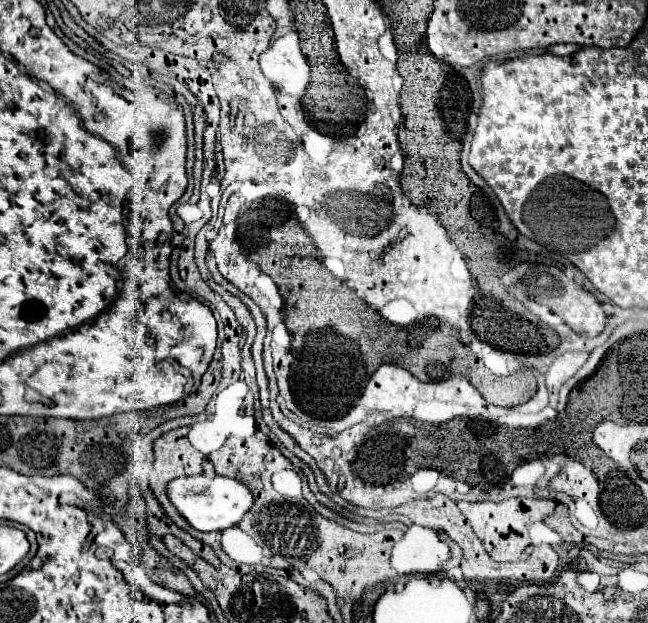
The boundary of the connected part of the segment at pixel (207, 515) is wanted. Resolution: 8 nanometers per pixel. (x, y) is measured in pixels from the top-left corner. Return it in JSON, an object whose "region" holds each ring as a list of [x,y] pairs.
{"region":[[[191,476],[191,478],[175,478],[169,486],[169,498],[175,504],[175,508],[183,514],[183,518],[201,532],[213,532],[213,530],[225,530],[231,526],[237,526],[241,518],[253,508],[255,498],[251,490],[227,476]]]}

